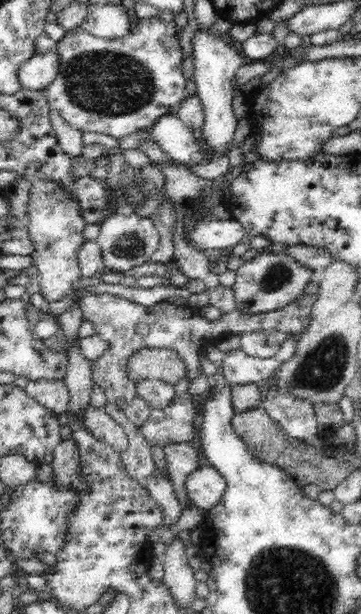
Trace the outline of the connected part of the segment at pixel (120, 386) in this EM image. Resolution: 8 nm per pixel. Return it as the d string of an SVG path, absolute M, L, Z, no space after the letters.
M311 282L301 296L299 296L292 304L275 310L269 313L260 314L247 314L239 310L233 310L227 314L222 314L219 320L213 320L210 322L203 318L203 316L197 316L191 312L190 307L180 307L171 304L167 301L159 302L153 306L141 306L135 302L111 295L106 293L87 294L78 300L78 306L83 312L83 318L91 320L97 328L97 335L103 338L107 342L108 348L92 362L92 373L94 384L100 386L107 396L107 400L115 405L119 410L125 411L125 408L131 404L131 402L137 397L136 382L129 378L126 374L126 364L135 354L135 352L142 349L151 348L163 348L171 351L175 351L185 364L185 378L190 379L190 385L188 386L188 392L192 395L192 402L196 402L196 406L200 406L206 402L206 395L211 387L210 378L199 372L198 366L199 360L199 348L203 346L206 337L218 337L218 336L231 336L231 335L243 335L244 333L253 333L263 330L275 330L281 333L285 333L287 336L298 337L305 331L305 328L309 326L311 322L311 312L314 303L317 301L319 295L319 284L317 282Z

